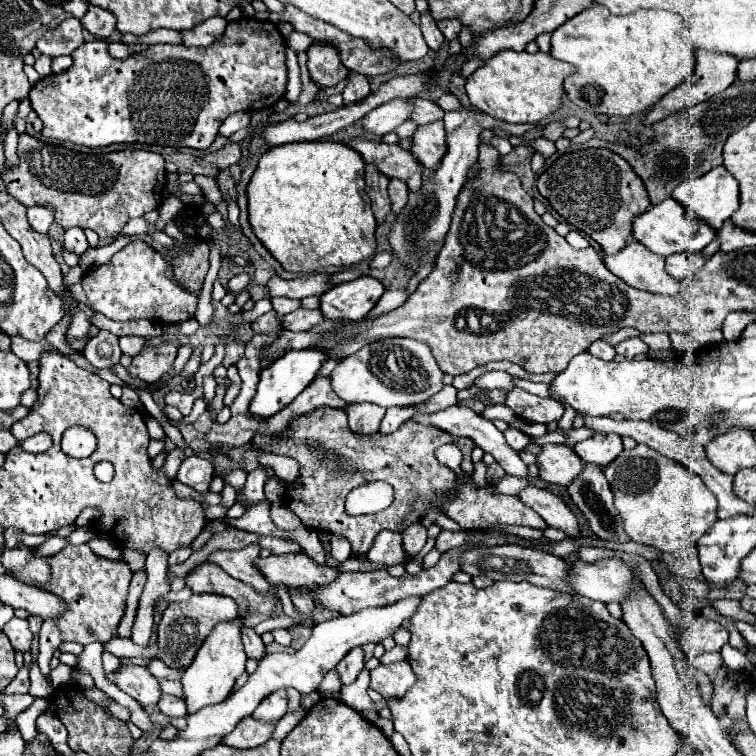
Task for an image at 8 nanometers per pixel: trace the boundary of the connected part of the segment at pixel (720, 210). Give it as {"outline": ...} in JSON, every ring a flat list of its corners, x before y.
{"outline":[[720,165,702,177,680,183,672,191,672,199,682,203,692,215,696,215,700,221,708,223,714,231,718,231,722,227,722,223,726,219,730,219,732,213,738,209,738,181,726,171,724,165]]}

